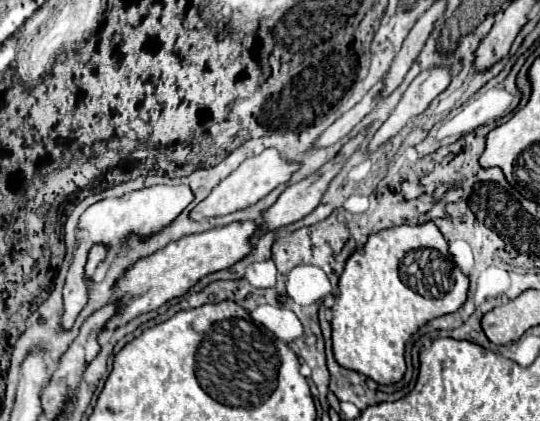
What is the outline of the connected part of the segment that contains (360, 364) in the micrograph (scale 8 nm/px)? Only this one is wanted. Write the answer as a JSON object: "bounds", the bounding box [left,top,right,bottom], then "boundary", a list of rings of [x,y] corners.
{"bounds":[331,222,469,384],"boundary":[[[433,222],[397,226],[371,234],[365,246],[349,256],[339,278],[339,298],[331,308],[335,360],[349,370],[365,374],[377,384],[399,382],[405,374],[405,342],[429,320],[459,310],[467,300],[467,290],[469,278],[453,264],[447,252],[447,240]]]}

